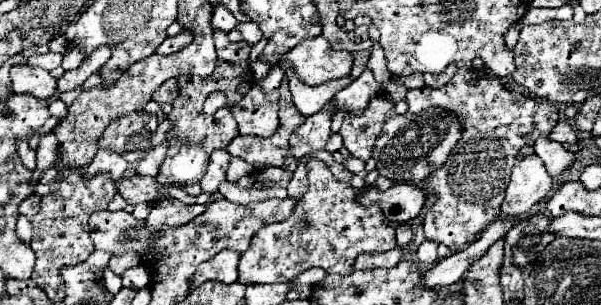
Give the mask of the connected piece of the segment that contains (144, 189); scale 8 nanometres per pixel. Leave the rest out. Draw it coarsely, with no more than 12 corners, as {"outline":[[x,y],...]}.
{"outline":[[126,177],[118,193],[126,203],[152,203],[176,197],[195,204],[196,197],[178,187],[162,187],[152,177]]}

